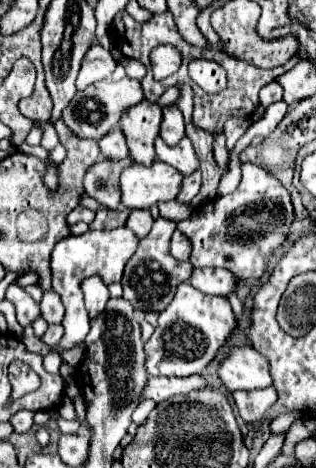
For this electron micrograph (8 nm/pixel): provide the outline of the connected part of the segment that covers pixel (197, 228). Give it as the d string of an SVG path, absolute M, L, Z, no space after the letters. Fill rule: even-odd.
M242 164L242 180L236 188L236 192L228 196L218 196L212 202L196 208L192 216L184 222L178 222L178 230L192 242L192 254L190 262L194 268L202 266L220 266L230 268L236 278L262 278L266 272L270 256L290 242L290 228L294 216L294 206L290 202L290 192L282 186L280 180L276 180L268 170L256 166L256 164ZM266 206L266 232L238 232L234 216L240 216L244 212L256 212ZM268 216L274 216L270 220Z

